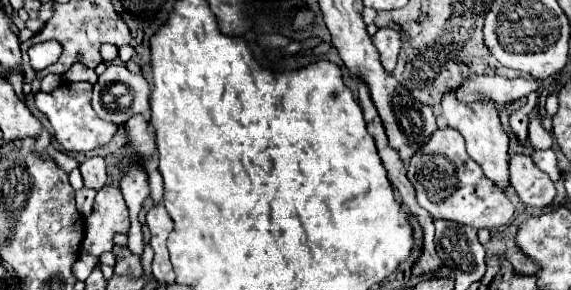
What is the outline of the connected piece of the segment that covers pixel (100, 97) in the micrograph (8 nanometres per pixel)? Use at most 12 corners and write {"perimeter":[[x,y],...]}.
{"perimeter":[[110,63],[92,107],[120,125],[150,109],[150,85]]}

